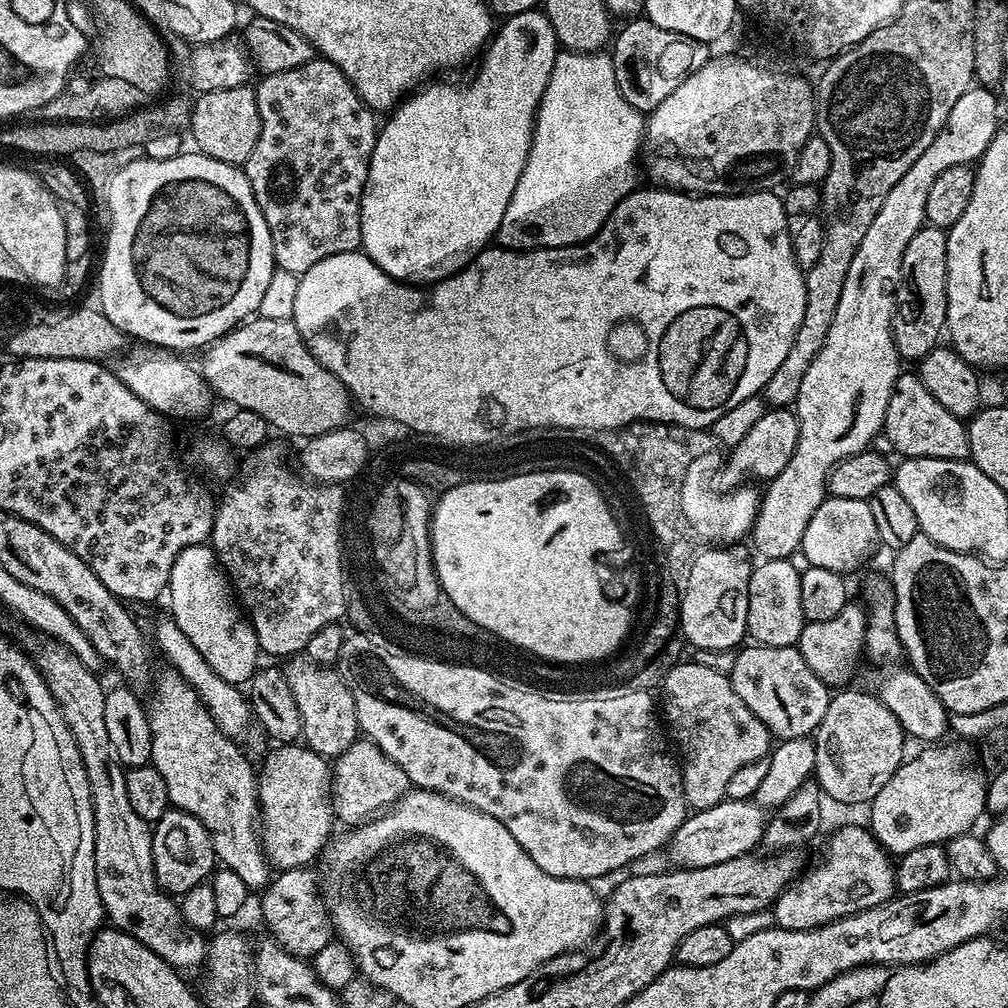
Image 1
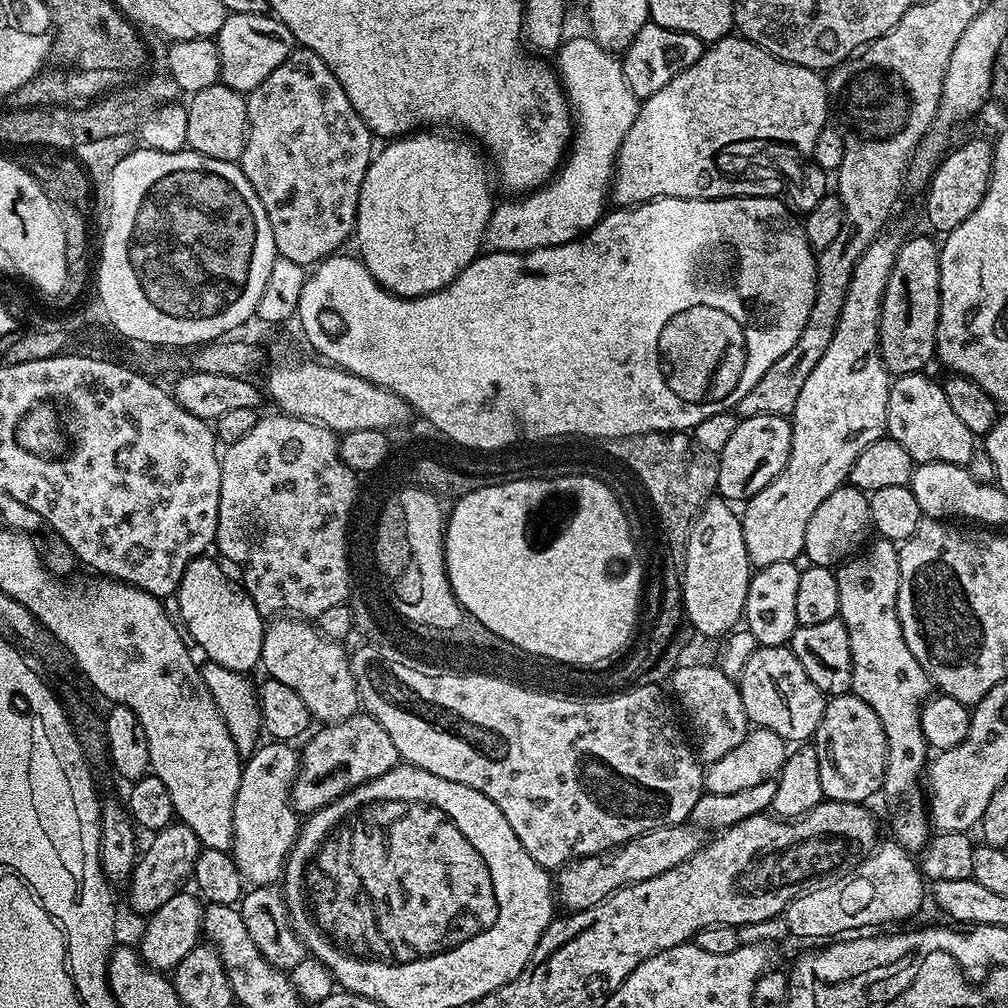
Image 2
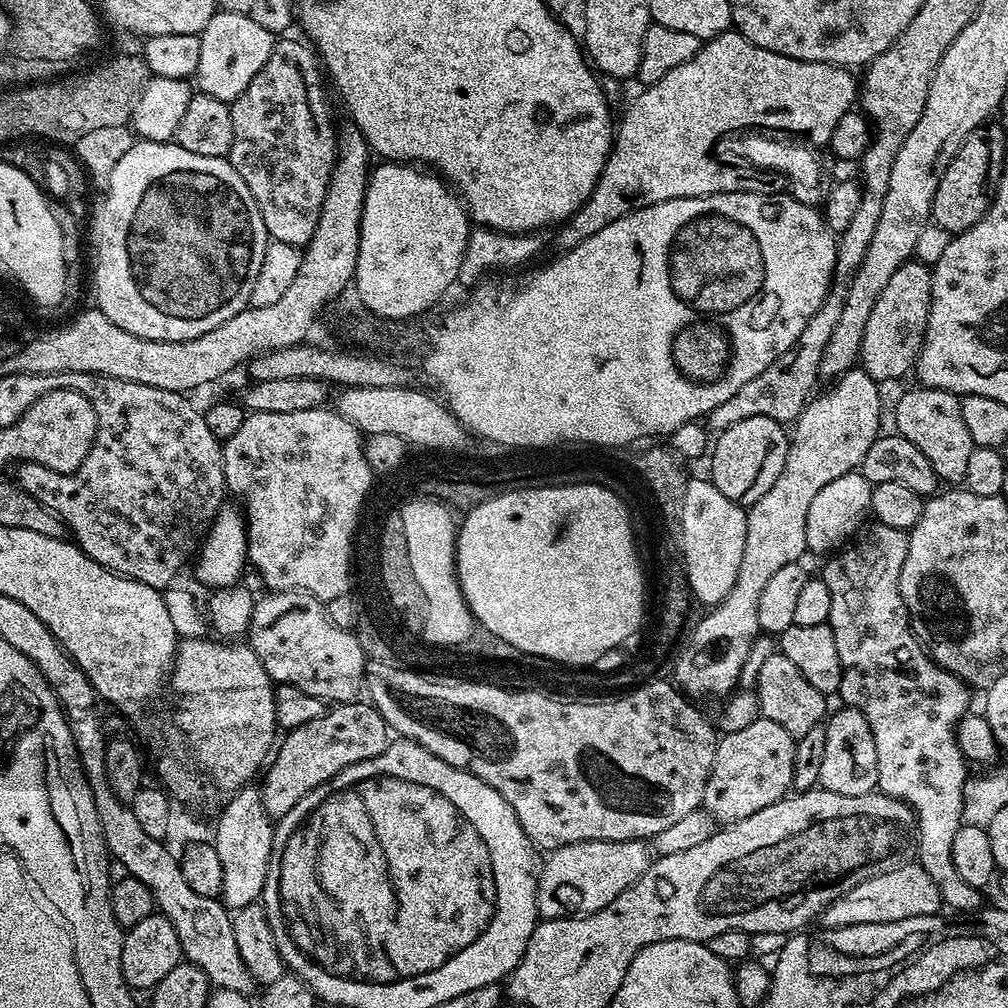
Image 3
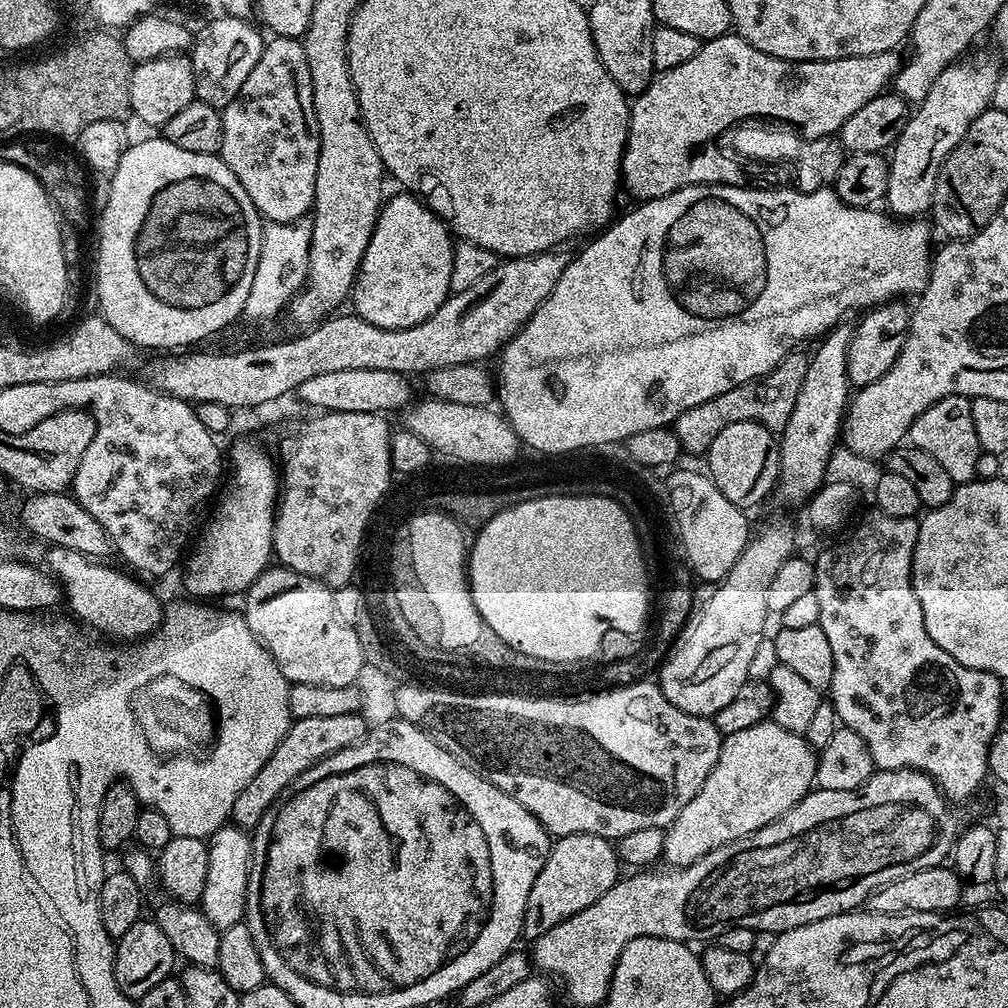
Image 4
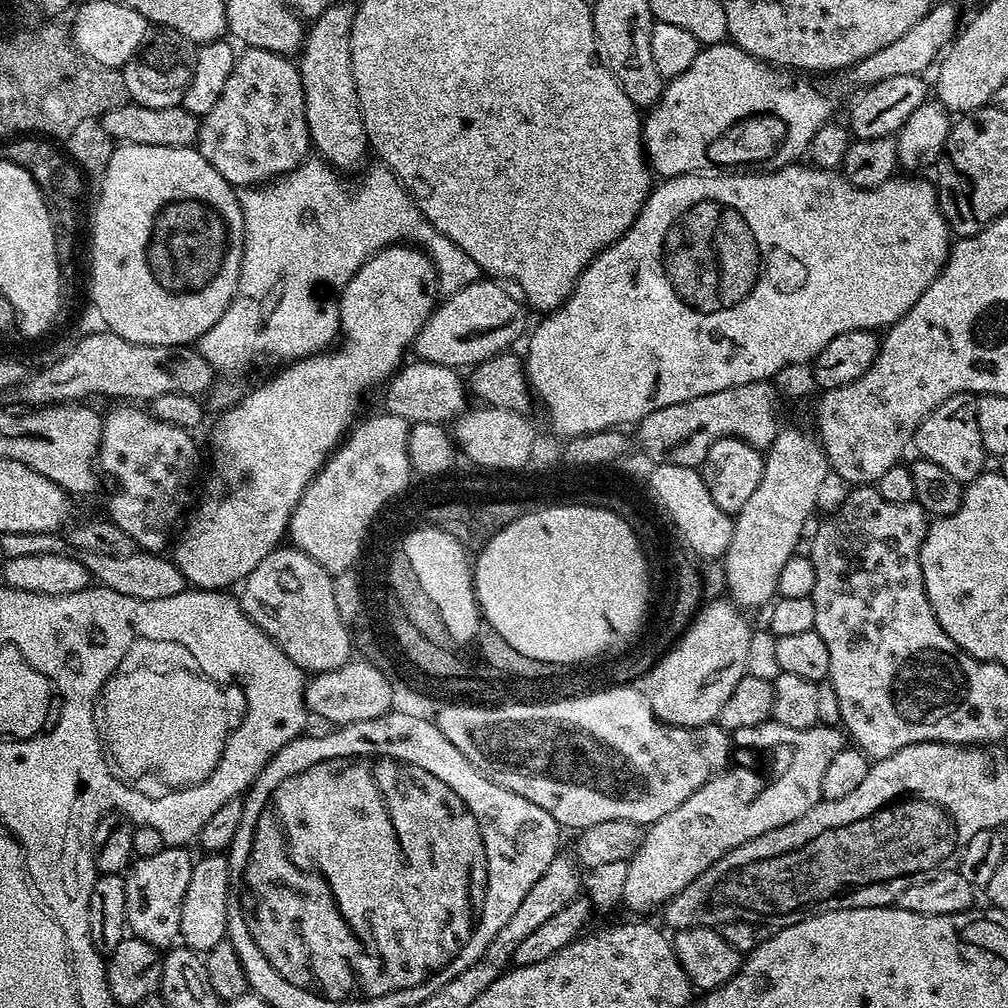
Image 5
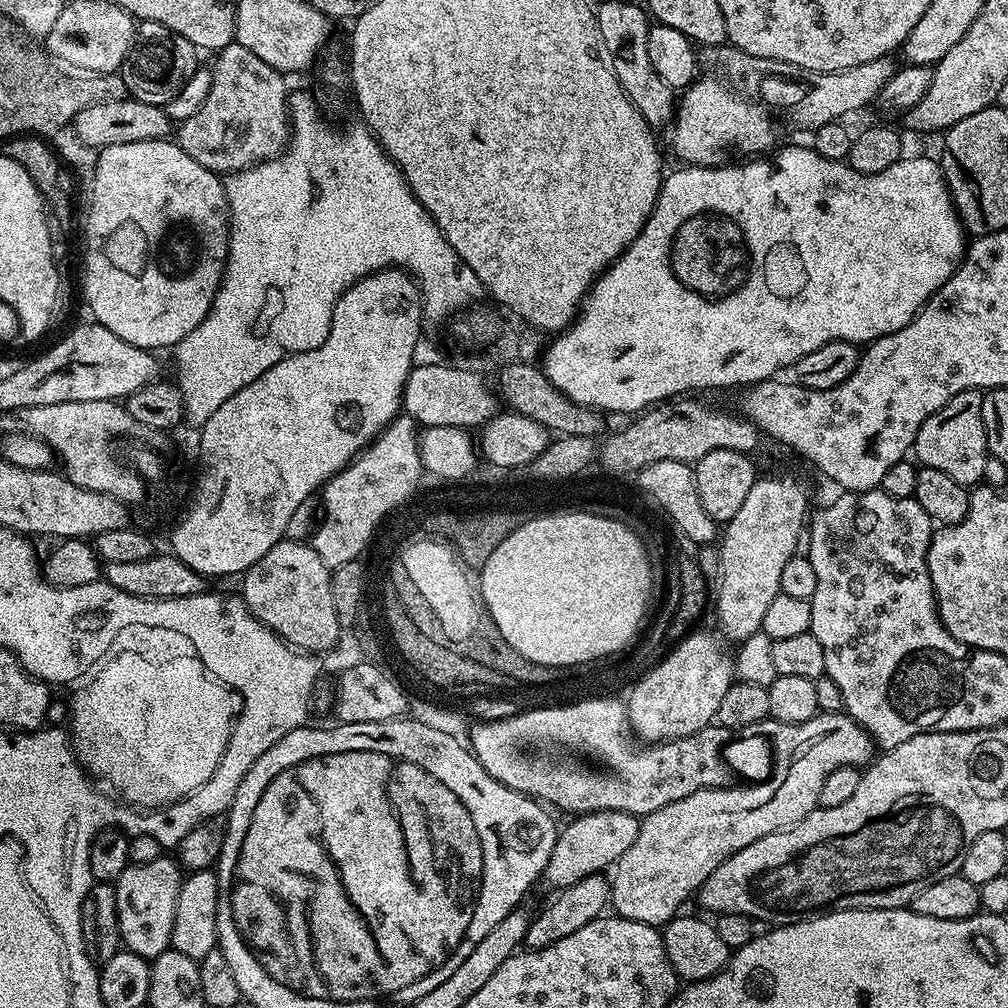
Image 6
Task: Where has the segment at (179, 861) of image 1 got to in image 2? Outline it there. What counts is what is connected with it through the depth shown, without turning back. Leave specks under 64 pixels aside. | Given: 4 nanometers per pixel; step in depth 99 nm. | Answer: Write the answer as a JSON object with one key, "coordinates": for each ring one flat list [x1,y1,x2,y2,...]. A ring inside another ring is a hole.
{"coordinates":[[173,822,151,837,152,845,143,849,142,855,132,867,132,874,127,881,128,904,141,918,147,918,163,906,174,894,185,887,184,883,192,880,192,871,198,862,198,854,202,847,200,840,190,830,190,826]]}

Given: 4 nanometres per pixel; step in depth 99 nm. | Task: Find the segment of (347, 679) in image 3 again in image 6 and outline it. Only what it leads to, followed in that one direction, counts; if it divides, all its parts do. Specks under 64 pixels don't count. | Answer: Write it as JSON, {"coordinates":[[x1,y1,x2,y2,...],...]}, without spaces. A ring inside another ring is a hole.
{"coordinates":[[291,538,281,540,253,568,243,573,242,580,244,580,242,599,248,609,268,628,279,633,289,644,300,650,316,650,312,648,324,650,337,643,342,631,340,619,334,610,332,587,327,584,325,579,322,558,312,548,311,543,299,544,298,541,291,540]]}

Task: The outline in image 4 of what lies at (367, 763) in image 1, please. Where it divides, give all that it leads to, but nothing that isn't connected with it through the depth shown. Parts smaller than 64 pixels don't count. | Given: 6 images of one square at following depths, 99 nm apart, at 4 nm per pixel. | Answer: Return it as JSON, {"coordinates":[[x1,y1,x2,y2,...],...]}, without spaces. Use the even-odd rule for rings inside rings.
{"coordinates":[[360,712,329,714,326,718,293,719,282,742,278,742,278,750,270,754,270,762,266,762,266,766,262,766,262,770,258,770,253,780,242,789,242,794,238,794,231,814,235,827,255,830,265,810,278,800,303,772,310,770,310,766,360,741,366,731,364,721,365,717]]}

